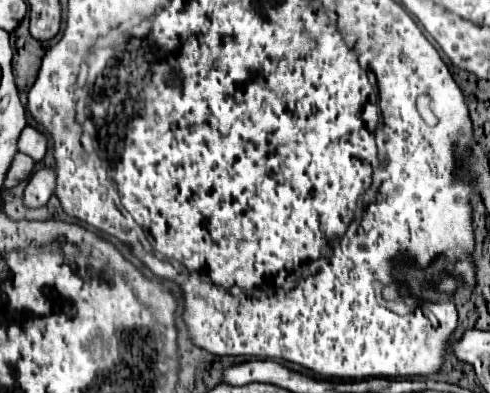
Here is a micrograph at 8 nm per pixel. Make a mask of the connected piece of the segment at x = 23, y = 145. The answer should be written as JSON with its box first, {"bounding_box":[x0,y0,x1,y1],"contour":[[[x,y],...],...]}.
{"bounding_box":[17,126,47,162],"contour":[[[27,126],[17,140],[17,150],[31,156],[35,162],[39,162],[47,152],[47,138],[41,132],[37,132],[35,128]]]}

